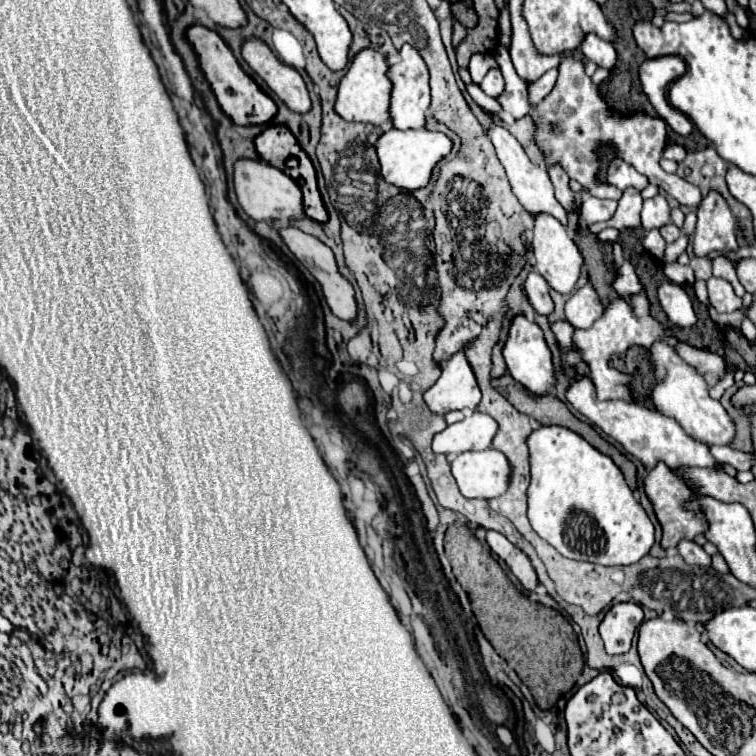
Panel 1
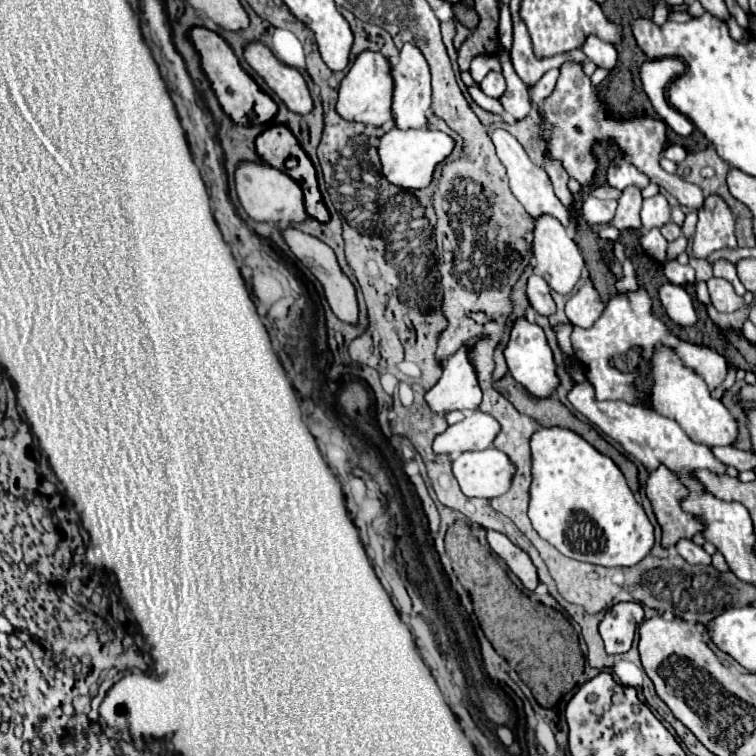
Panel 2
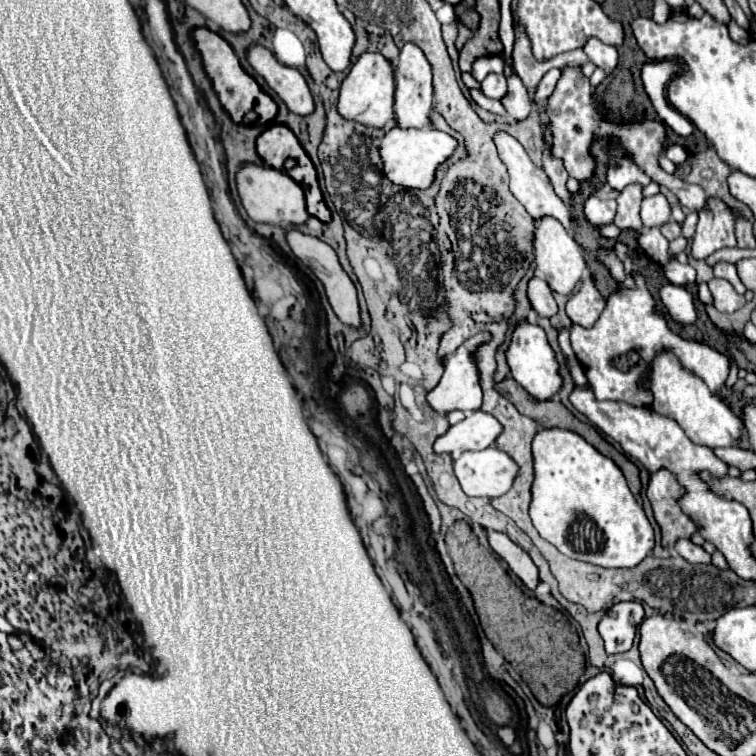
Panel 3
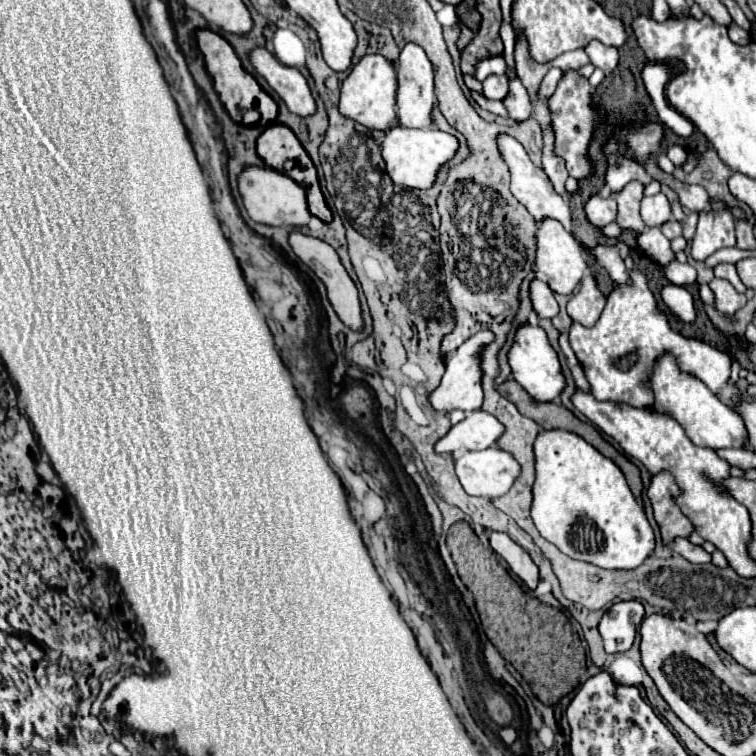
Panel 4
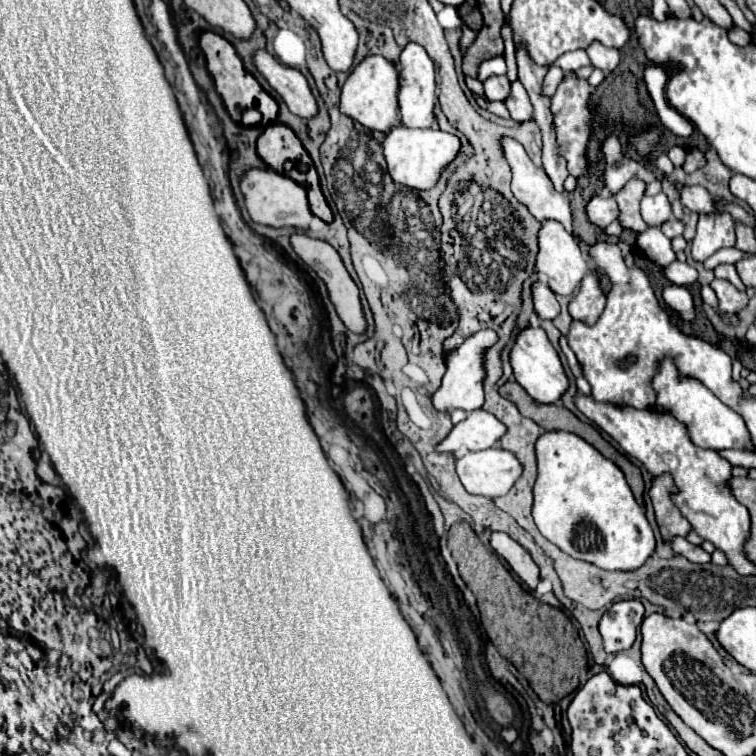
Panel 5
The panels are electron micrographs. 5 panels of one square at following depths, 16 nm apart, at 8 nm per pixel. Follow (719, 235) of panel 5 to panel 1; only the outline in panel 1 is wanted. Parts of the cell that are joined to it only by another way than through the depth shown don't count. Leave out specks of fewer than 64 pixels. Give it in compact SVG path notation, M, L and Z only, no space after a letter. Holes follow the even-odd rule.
M710 192L704 196L698 212L698 224L694 232L694 256L708 256L714 250L736 250L736 218L730 212L726 200Z

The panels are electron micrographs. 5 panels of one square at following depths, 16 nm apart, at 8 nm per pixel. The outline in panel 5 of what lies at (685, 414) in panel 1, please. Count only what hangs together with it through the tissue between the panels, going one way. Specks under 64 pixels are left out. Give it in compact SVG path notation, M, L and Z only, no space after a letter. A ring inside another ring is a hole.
M664 360L660 364L658 374L654 376L654 388L658 392L656 410L668 412L668 414L676 416L676 420L686 424L688 434L690 434L690 438L692 438L692 442L696 446L708 448L708 450L716 450L716 452L728 450L728 448L754 450L750 432L748 432L748 428L744 424L744 418L738 412L734 412L732 408L728 408L726 404L722 404L698 380L688 380L686 376L680 378L680 374L676 372L676 366L672 364L672 360Z

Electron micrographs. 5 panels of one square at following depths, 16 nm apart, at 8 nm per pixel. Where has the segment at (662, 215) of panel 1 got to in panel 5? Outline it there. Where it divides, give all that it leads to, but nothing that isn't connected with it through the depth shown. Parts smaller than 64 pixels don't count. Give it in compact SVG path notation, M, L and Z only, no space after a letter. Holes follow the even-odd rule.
M664 192L656 196L644 196L640 206L642 206L642 218L648 226L662 226L672 216L672 208Z

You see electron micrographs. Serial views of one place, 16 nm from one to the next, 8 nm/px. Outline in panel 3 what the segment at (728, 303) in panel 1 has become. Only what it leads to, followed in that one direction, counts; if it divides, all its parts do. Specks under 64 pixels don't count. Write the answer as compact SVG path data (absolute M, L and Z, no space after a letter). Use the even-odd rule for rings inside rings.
M712 278L708 282L712 296L714 296L714 308L718 312L736 312L740 306L746 304L746 298L742 294L736 294L734 286L728 280L720 280L720 278Z

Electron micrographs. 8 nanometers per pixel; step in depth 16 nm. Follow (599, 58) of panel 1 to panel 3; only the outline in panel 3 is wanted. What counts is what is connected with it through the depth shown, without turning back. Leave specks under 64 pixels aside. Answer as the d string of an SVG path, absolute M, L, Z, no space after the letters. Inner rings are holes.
M588 40L588 44L584 46L584 52L588 54L590 62L606 72L612 72L618 64L618 50L608 46L608 44L600 44L600 40Z

